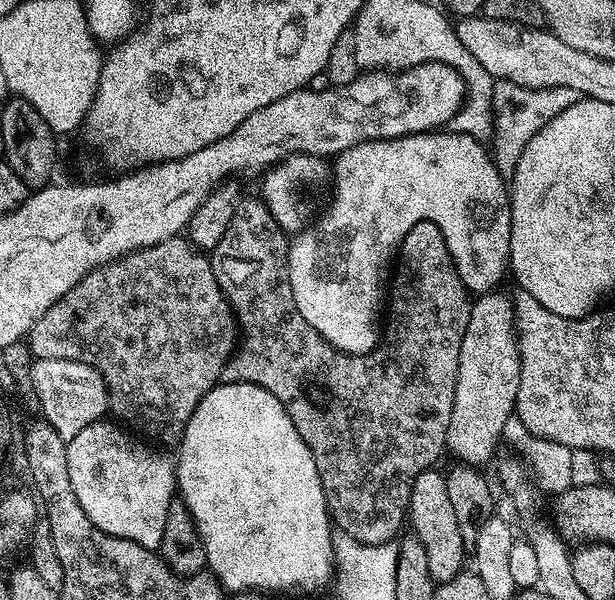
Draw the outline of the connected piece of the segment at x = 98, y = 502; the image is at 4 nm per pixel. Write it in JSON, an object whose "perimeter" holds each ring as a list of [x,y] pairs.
{"perimeter":[[[108,422],[86,425],[82,433],[67,440],[70,485],[74,485],[78,505],[86,509],[86,517],[98,529],[156,551],[166,529],[170,501],[178,491],[176,463],[173,456],[171,459],[160,451],[135,443],[127,430]]]}

